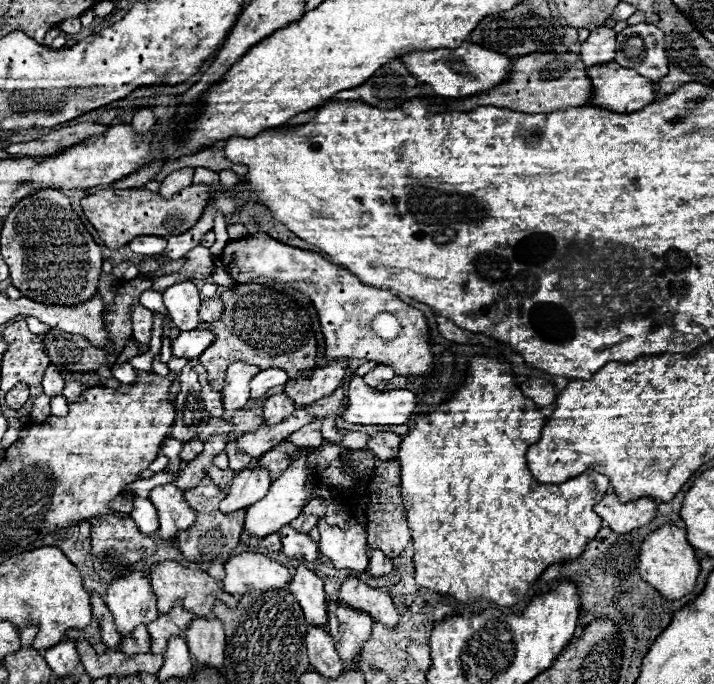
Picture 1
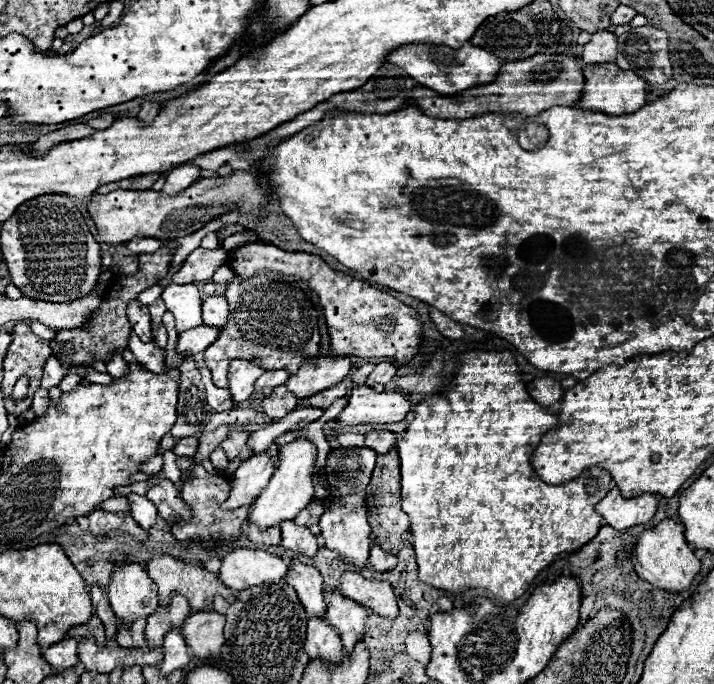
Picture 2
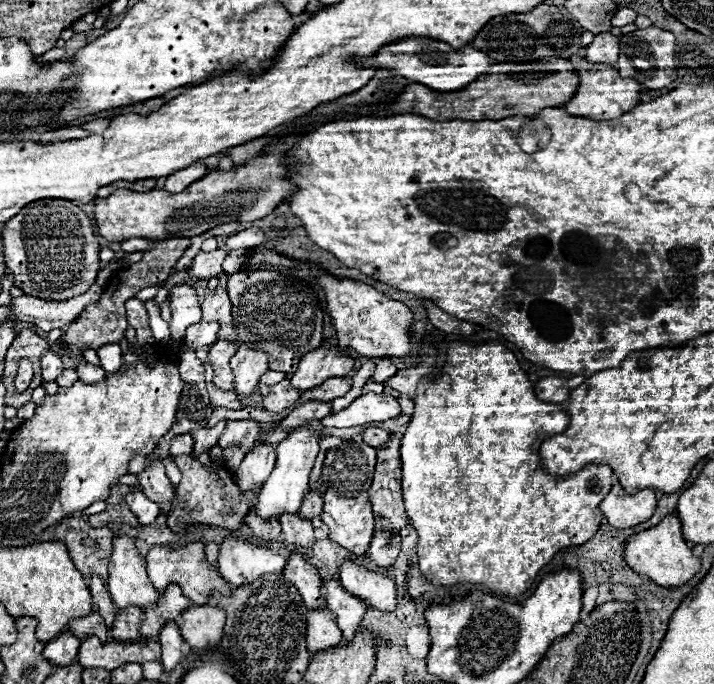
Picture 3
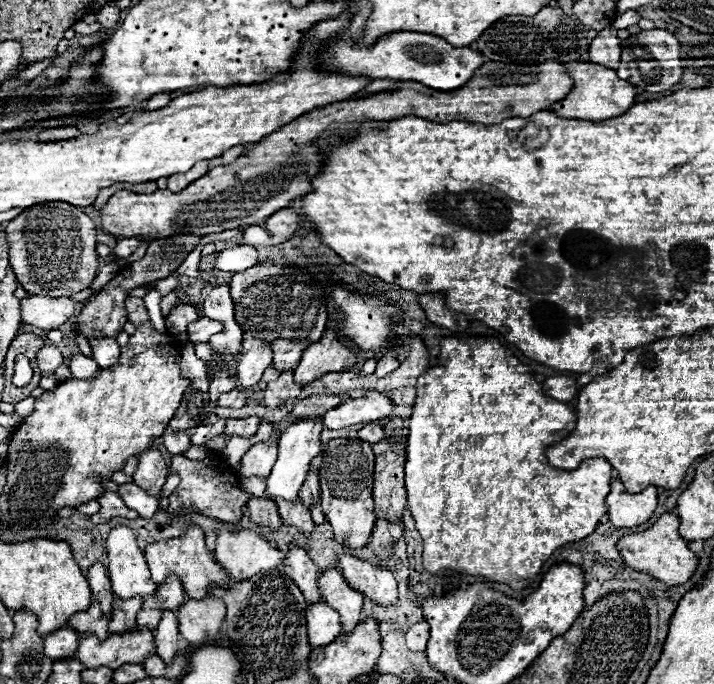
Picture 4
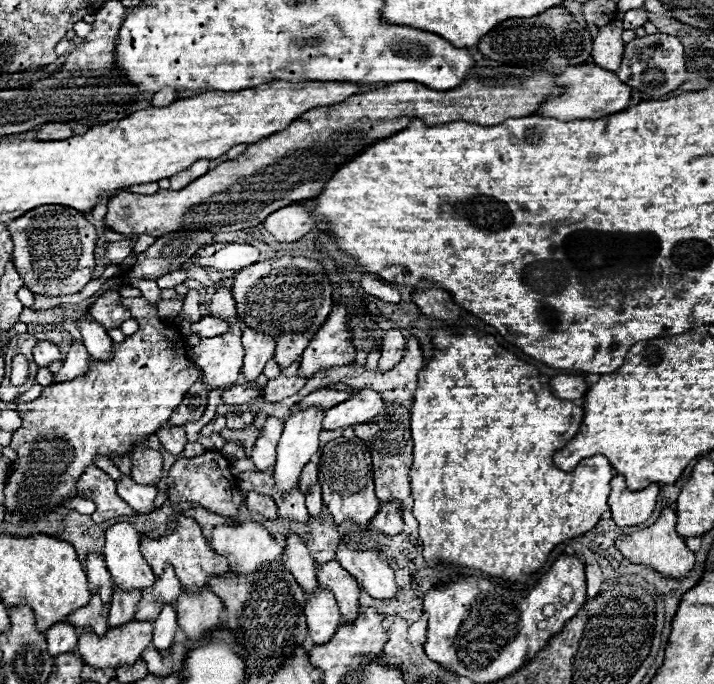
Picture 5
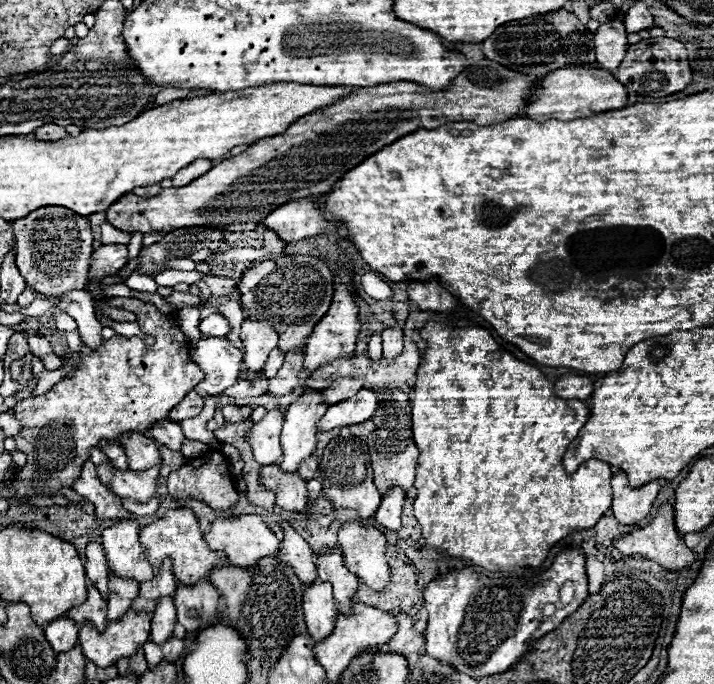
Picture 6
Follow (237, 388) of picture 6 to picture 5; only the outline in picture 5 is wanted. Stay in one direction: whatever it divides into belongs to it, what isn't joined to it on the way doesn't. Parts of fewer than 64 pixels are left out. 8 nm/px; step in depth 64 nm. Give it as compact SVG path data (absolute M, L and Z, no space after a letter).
M244 382L244 384L234 384L232 388L228 388L226 394L222 396L222 402L224 404L244 404L256 396L260 396L260 386Z

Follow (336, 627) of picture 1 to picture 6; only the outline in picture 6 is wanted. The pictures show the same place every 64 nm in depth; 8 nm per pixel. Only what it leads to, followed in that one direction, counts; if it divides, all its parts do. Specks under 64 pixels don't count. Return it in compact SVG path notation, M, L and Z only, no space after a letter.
M338 546L330 548L330 552L318 556L316 564L318 564L318 580L326 580L334 586L334 598L338 600L338 610L350 614L350 604L356 594L358 576L346 568L342 550Z

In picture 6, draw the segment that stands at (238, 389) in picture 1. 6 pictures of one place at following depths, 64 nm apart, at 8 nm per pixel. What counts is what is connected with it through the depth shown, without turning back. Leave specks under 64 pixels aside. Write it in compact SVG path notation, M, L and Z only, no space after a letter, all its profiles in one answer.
M246 318L242 322L242 342L246 346L244 364L250 372L258 372L264 368L268 354L278 346L278 332L274 324Z

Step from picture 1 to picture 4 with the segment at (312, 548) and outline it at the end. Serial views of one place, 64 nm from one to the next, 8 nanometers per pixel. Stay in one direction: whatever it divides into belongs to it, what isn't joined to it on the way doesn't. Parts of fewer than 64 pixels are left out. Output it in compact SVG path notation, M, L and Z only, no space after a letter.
M276 500L278 502L278 510L280 510L280 518L284 524L302 528L304 534L310 534L310 528L314 528L314 522L310 518L308 508L302 504L302 500L294 500L294 502L286 502L286 500Z

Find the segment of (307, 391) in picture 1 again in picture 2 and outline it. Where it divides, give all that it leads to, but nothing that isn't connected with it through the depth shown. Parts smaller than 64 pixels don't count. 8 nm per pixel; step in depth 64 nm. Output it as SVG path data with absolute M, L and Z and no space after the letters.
M316 356L306 360L286 384L288 390L294 392L298 398L312 396L324 388L342 382L348 376L350 368L352 360L346 356Z

